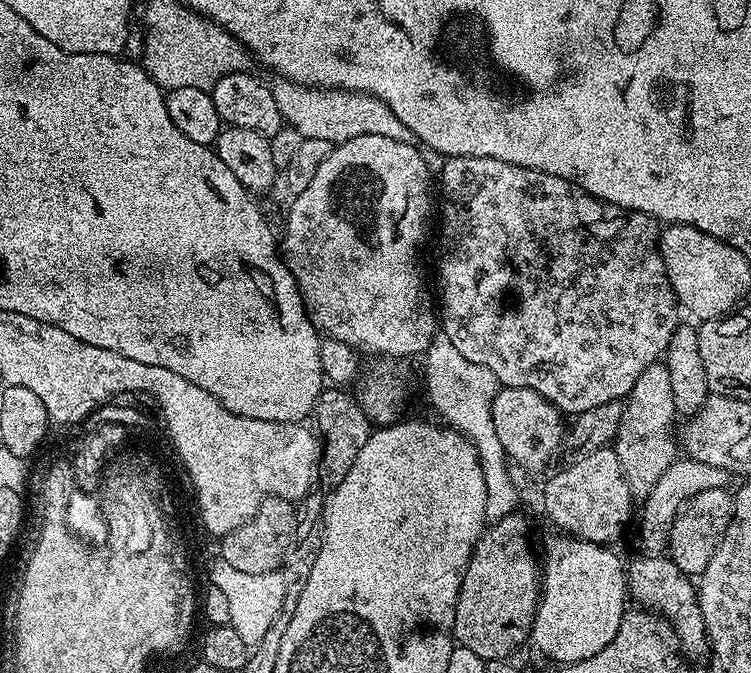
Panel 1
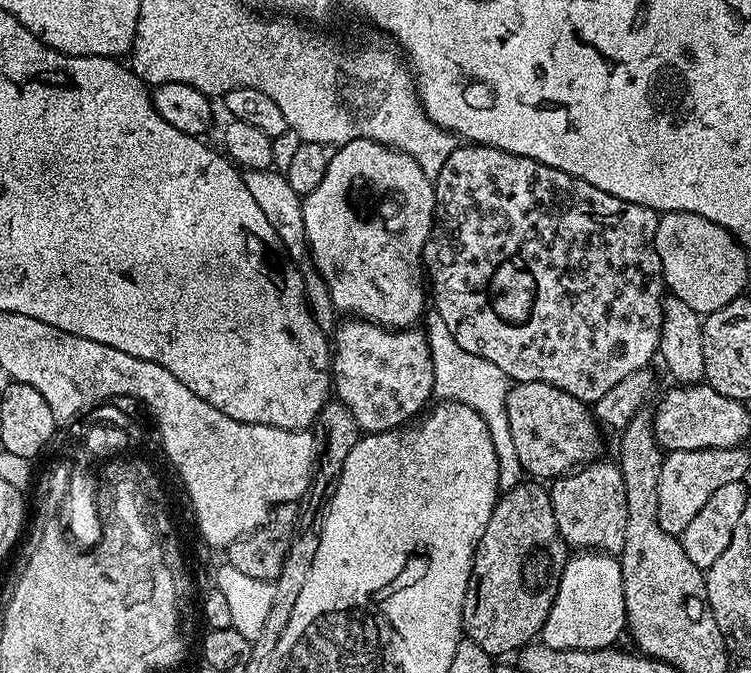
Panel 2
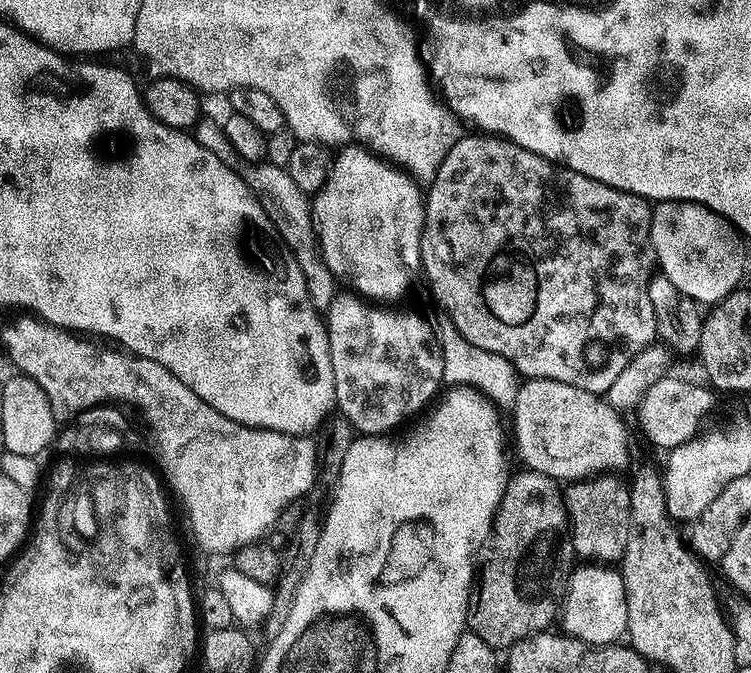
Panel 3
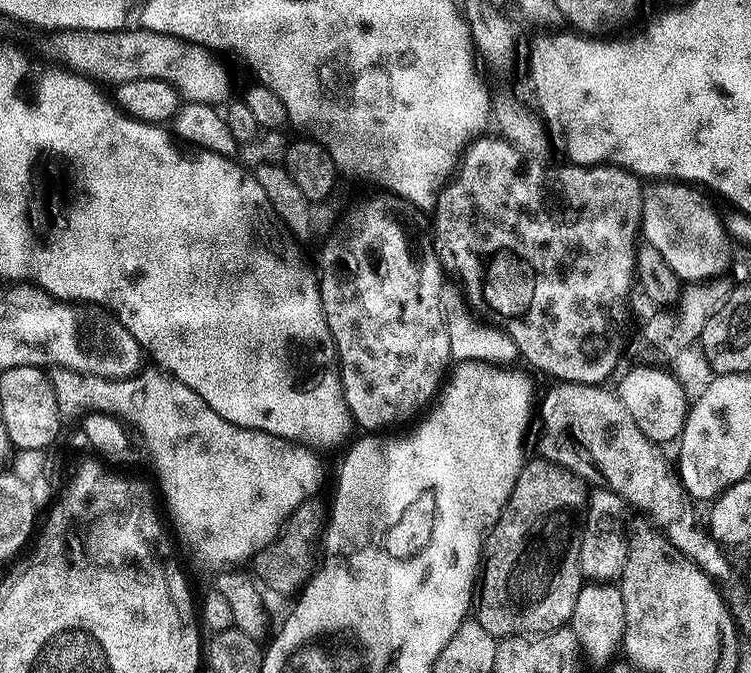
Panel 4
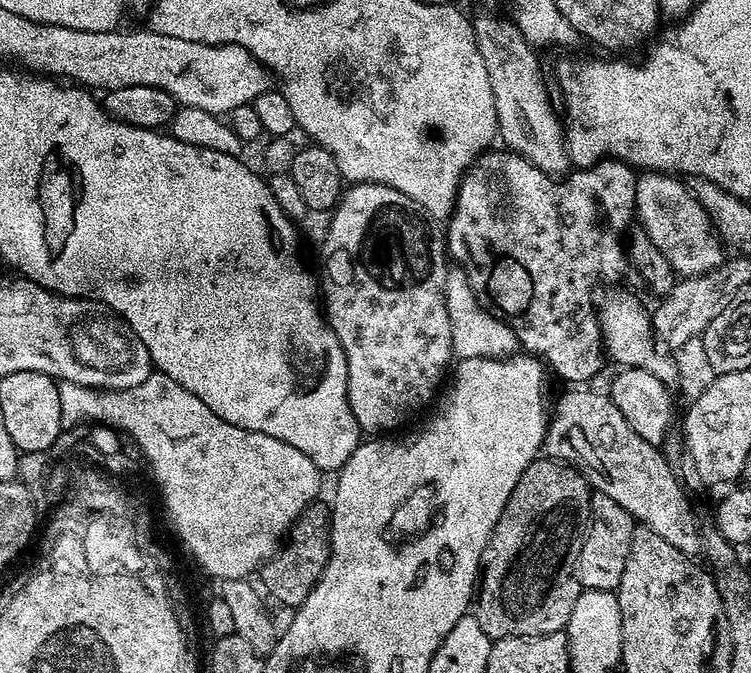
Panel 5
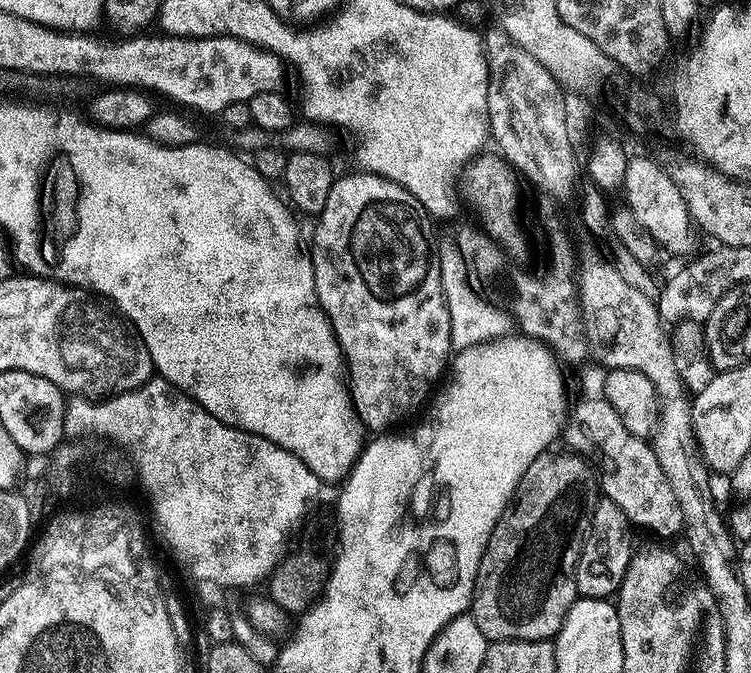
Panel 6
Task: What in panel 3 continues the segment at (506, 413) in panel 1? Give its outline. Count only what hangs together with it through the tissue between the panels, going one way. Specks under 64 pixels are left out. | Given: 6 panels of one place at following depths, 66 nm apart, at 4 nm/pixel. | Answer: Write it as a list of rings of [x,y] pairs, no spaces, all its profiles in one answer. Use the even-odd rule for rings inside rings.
[[[538,378],[537,380],[525,379],[519,385],[516,394],[516,404],[510,409],[510,415],[512,415],[512,428],[516,431],[516,452],[520,455],[521,462],[524,463],[521,465],[529,472],[546,474],[551,480],[557,482],[575,482],[578,480],[587,480],[601,474],[620,474],[623,473],[623,468],[627,466],[628,459],[632,456],[631,450],[628,449],[628,428],[624,425],[623,420],[625,417],[614,409],[608,403],[607,399],[601,398],[594,392],[578,390],[578,386],[566,386],[566,382],[554,382],[546,378]]]

